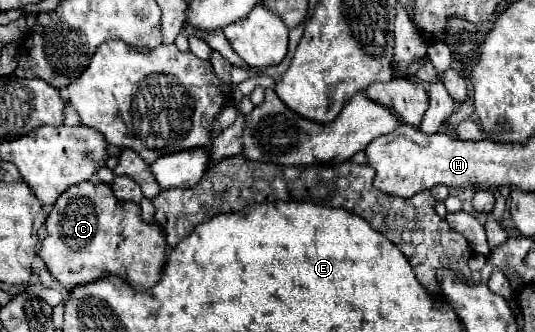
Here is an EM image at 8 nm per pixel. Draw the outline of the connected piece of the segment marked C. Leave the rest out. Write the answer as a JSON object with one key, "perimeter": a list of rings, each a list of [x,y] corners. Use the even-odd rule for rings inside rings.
{"perimeter":[[[81,182],[71,186],[53,204],[45,228],[49,236],[43,238],[39,256],[51,276],[67,290],[91,284],[109,274],[123,278],[135,290],[147,290],[161,276],[167,252],[163,230],[143,222],[135,202],[119,202],[111,194],[109,184]]]}

